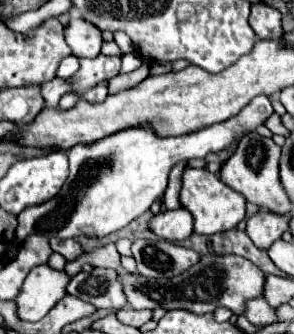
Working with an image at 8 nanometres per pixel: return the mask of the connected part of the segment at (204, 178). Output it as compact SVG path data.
M185 168L181 176L181 206L193 216L195 234L217 234L235 228L245 218L245 198L231 190L225 182L219 180L217 174L211 174L205 168Z

